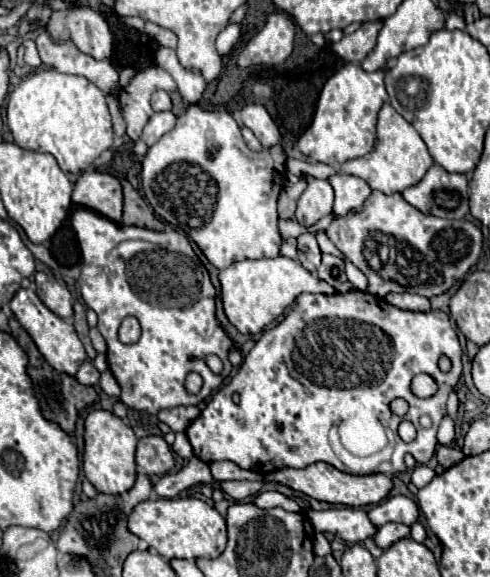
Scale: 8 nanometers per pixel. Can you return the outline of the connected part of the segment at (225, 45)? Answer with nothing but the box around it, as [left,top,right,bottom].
[215,23,241,55]

